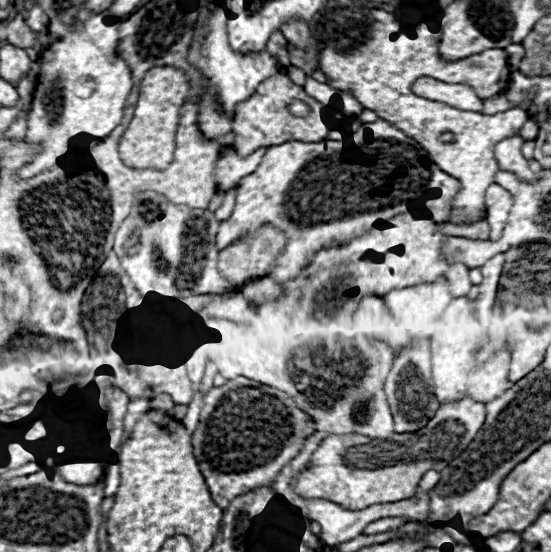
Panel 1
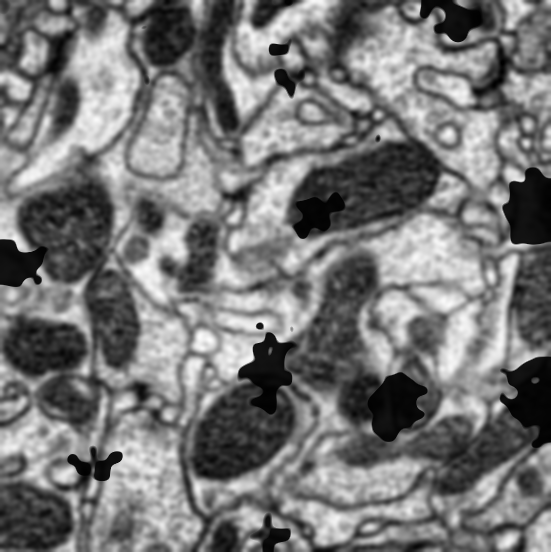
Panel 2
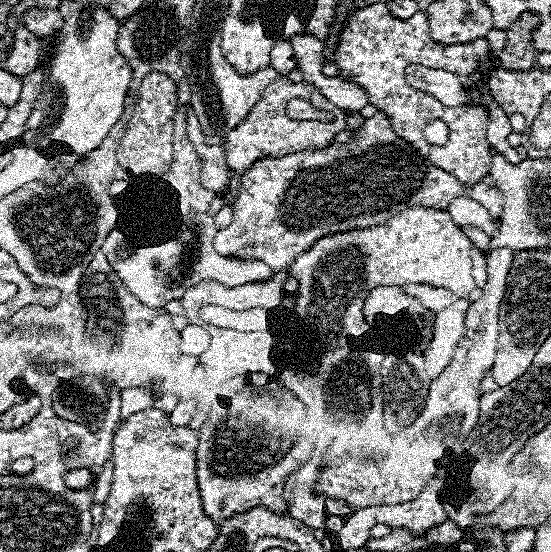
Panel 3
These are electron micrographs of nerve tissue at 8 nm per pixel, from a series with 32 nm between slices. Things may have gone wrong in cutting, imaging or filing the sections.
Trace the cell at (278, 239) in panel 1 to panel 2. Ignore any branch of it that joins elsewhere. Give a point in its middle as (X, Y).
(248, 260)

